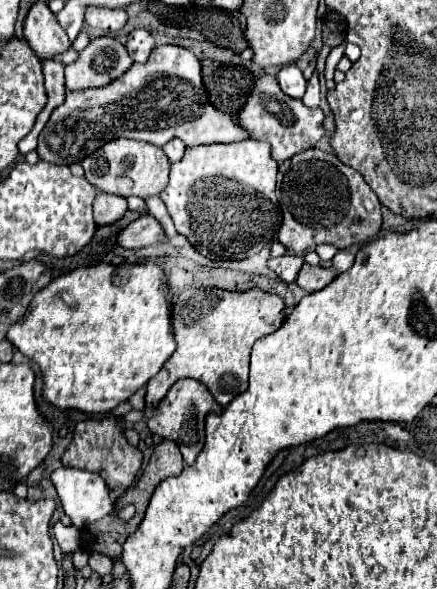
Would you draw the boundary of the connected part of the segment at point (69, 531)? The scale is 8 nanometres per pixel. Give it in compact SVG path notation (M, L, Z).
M58 520L58 522L54 522L52 530L54 530L54 538L60 544L60 548L62 548L64 554L74 552L74 550L80 548L80 532L74 526L64 528L64 524Z

